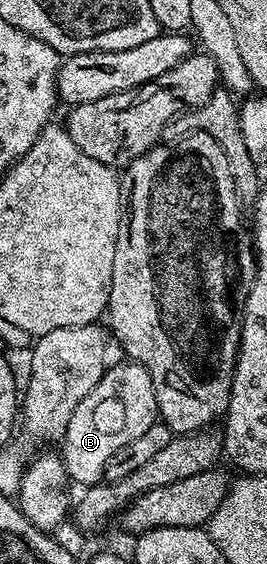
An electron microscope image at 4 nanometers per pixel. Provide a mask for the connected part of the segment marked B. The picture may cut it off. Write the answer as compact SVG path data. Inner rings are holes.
M121 360L118 366L110 365L100 384L83 396L79 408L71 412L71 424L67 424L67 432L59 443L59 453L70 479L81 488L98 485L105 478L111 456L131 444L131 440L143 436L158 418L155 388L151 376L147 376L147 368L128 360Z

